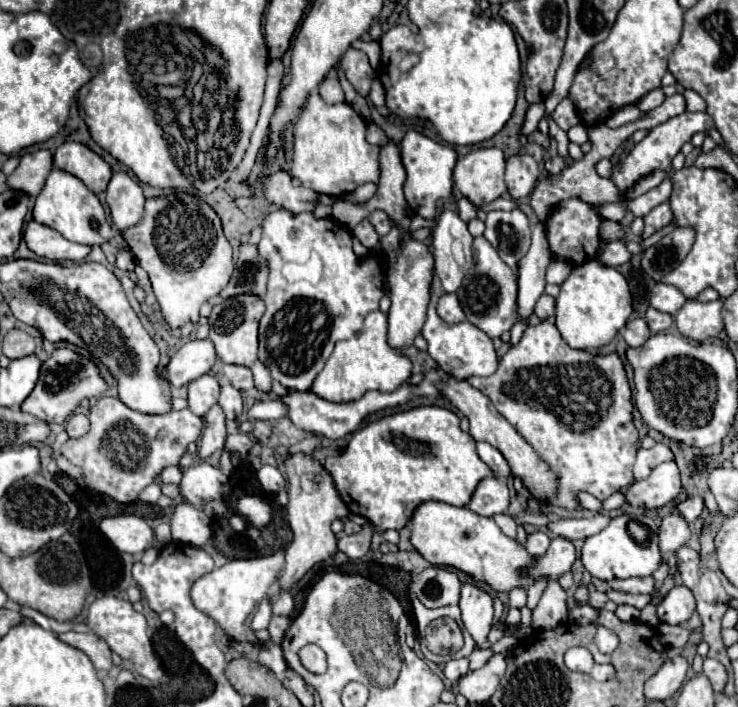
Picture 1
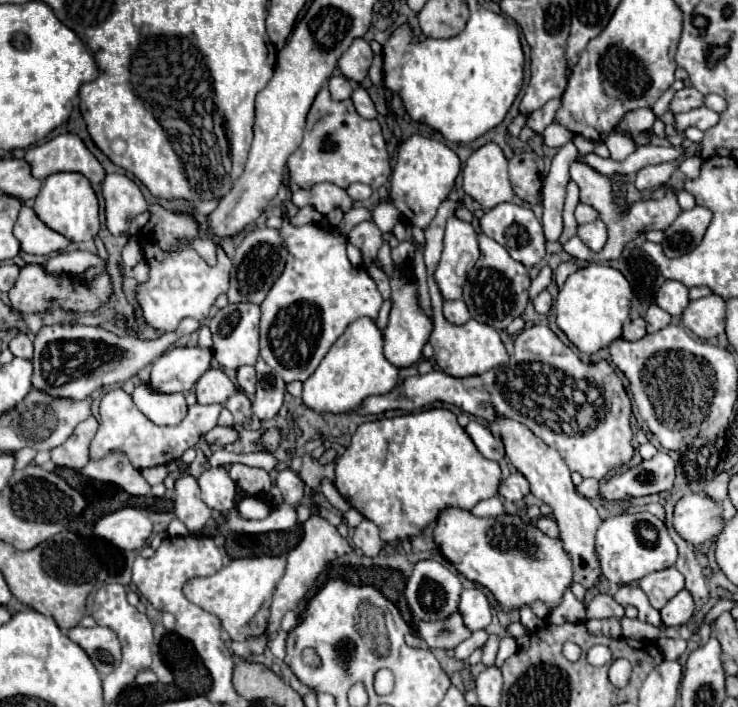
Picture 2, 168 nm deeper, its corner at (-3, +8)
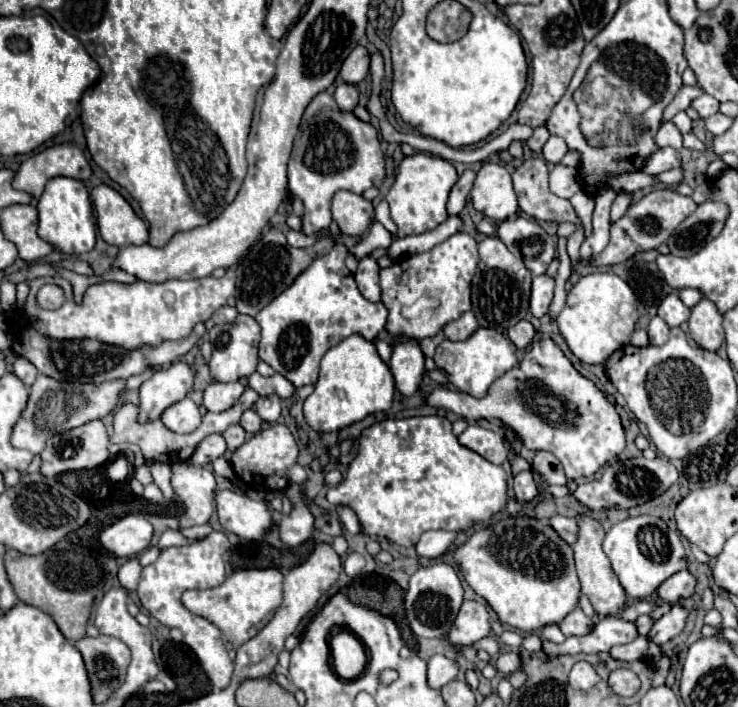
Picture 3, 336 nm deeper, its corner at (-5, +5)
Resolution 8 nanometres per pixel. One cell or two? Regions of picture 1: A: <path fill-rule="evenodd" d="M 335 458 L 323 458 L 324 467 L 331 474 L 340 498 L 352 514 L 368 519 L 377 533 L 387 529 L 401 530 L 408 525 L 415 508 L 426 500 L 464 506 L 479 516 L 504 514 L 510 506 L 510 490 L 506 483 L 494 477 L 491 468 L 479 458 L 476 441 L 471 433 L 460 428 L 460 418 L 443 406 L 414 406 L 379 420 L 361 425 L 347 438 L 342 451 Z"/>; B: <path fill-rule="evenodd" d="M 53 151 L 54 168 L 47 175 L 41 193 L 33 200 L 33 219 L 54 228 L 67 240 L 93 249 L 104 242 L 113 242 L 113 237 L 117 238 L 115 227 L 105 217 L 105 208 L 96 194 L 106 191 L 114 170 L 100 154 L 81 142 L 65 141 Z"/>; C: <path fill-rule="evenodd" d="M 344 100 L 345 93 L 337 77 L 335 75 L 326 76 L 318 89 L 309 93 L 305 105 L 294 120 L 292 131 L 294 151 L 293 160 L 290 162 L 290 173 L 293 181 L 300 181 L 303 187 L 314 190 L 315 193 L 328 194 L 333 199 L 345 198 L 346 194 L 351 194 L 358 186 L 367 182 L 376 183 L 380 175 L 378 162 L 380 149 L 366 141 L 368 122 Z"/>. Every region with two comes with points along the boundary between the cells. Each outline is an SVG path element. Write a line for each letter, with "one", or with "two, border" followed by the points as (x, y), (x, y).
A: two, border (493, 476), (485, 476), (476, 484), (466, 506)
B: two, border (54, 167), (72, 173), (95, 195)
C: two, border (318, 89), (318, 94), (328, 103), (333, 104), (343, 101)

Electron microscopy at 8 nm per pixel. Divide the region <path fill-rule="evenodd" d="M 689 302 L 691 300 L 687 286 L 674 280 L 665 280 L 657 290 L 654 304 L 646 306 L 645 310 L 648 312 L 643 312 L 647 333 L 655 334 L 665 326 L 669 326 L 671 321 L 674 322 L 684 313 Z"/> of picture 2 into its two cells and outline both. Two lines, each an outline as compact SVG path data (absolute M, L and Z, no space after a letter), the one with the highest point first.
M665 280L661 288L657 290L654 304L662 307L662 310L665 310L674 319L678 319L684 313L684 309L688 307L689 302L691 300L687 286L674 280Z
M655 304L646 306L645 310L648 310L646 313L643 312L643 315L647 324L647 333L649 334L655 334L655 332L662 330L665 326L669 326L670 322L675 320L673 316L662 310L662 307L658 307Z

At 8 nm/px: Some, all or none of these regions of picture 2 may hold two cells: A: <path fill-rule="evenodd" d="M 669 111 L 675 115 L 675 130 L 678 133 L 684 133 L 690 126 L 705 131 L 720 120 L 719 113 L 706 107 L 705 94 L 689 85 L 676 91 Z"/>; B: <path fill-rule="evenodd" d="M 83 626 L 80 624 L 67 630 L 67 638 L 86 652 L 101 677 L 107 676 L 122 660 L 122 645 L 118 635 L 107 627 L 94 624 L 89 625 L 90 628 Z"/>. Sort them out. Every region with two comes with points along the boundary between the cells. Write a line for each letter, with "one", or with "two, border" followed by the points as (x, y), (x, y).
A: two, border (705, 105), (690, 109), (675, 115)
B: one

